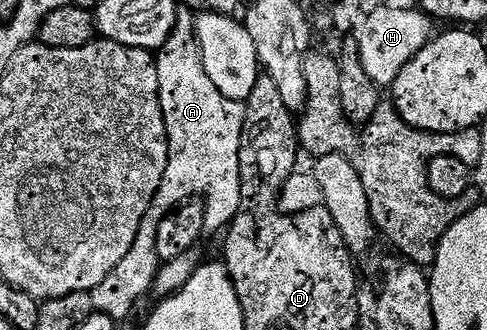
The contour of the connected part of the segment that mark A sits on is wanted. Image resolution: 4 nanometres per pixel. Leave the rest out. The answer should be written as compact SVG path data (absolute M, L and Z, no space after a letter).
M190 20L186 30L182 29L176 28L156 54L160 104L168 136L168 168L164 168L164 180L140 224L142 236L157 234L162 221L191 200L204 199L207 235L225 231L241 206L240 154L247 107L228 100L204 72L197 21Z

